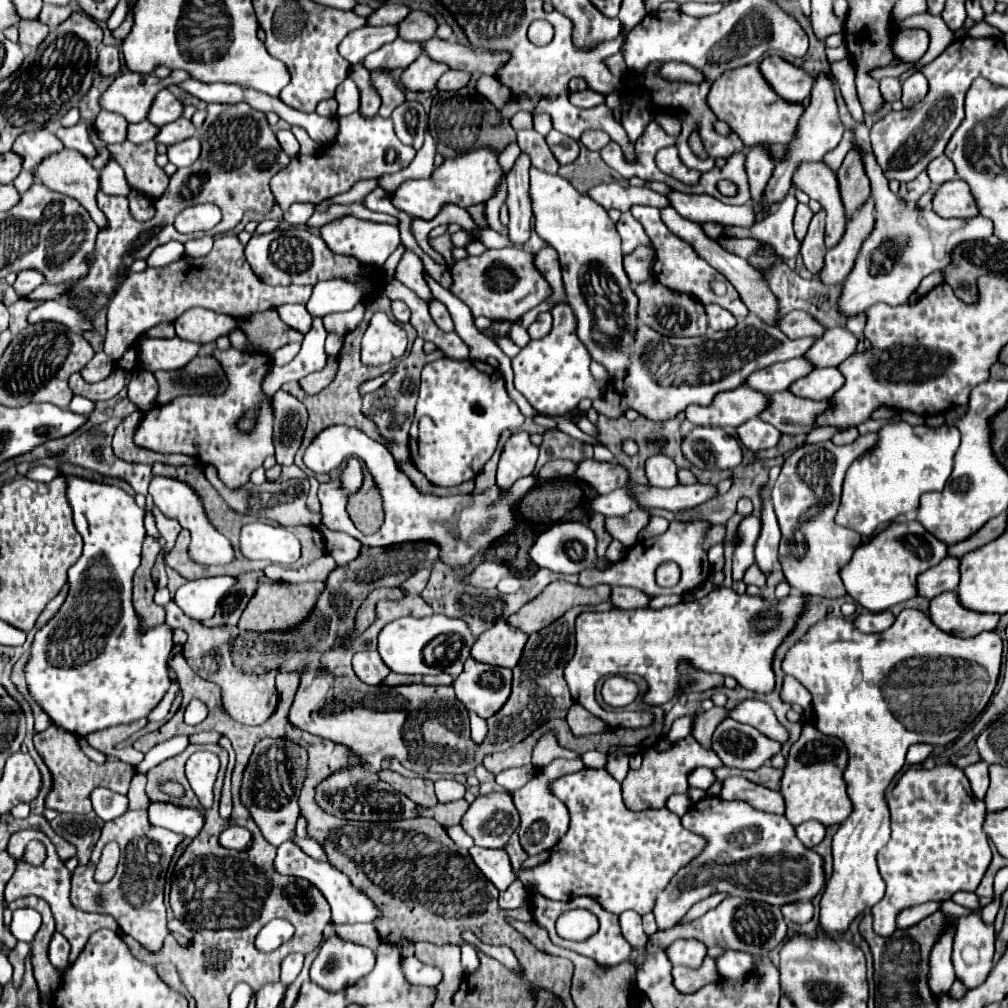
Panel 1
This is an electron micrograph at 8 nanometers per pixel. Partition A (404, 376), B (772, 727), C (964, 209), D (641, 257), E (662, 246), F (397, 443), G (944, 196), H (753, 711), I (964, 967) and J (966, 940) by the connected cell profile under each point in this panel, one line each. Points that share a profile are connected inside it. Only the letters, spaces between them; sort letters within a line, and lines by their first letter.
A F
B H
C G
D
E
I J

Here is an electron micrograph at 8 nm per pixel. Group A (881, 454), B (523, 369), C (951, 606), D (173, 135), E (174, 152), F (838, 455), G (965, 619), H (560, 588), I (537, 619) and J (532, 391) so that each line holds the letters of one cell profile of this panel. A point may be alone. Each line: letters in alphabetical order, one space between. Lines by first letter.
A
B J
C G
D
E
F
H I

